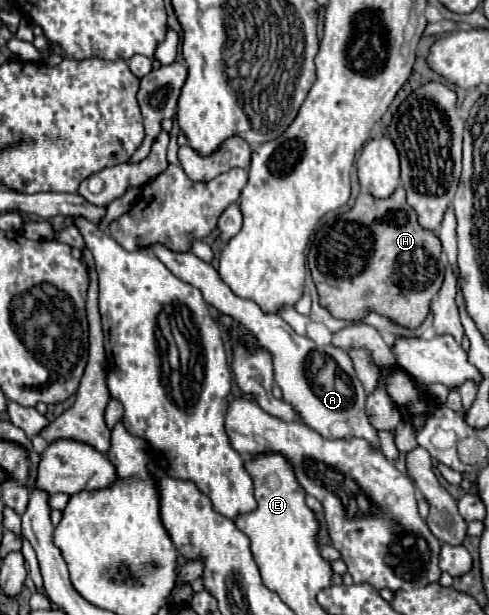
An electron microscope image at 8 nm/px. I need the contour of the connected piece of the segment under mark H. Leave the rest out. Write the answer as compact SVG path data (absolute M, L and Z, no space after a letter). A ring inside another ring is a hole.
M403 186L385 200L361 192L351 210L341 212L331 224L319 228L309 248L309 270L319 290L321 304L335 318L357 322L369 310L375 310L407 328L417 328L427 318L429 304L439 292L445 276L441 240L417 222L417 212L407 204Z

